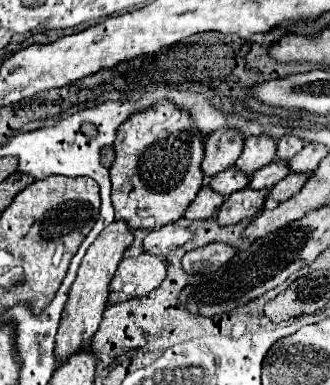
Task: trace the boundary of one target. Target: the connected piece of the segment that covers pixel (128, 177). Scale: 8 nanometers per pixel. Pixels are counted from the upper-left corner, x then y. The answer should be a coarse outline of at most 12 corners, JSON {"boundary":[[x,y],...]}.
{"boundary":[[162,101],[120,127],[116,221],[178,221],[202,187],[190,115]]}

